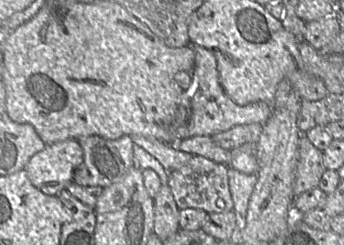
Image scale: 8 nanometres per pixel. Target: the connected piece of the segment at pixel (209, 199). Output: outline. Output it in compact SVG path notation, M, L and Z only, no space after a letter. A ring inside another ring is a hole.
M194 155L186 165L168 173L167 184L180 210L194 208L208 214L233 210L233 199L229 189L228 168L226 164Z

